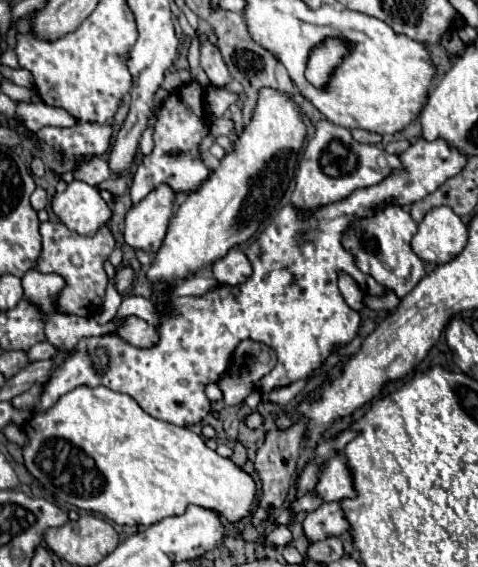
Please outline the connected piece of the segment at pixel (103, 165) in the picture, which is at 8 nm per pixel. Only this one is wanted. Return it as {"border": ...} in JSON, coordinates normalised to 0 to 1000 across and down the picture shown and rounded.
{"border":[[[195,277],[190,284],[178,284],[178,287],[165,287],[153,302],[153,309],[186,326],[207,326],[211,319],[224,319],[236,305],[224,291],[224,284],[207,280],[207,277]]]}

